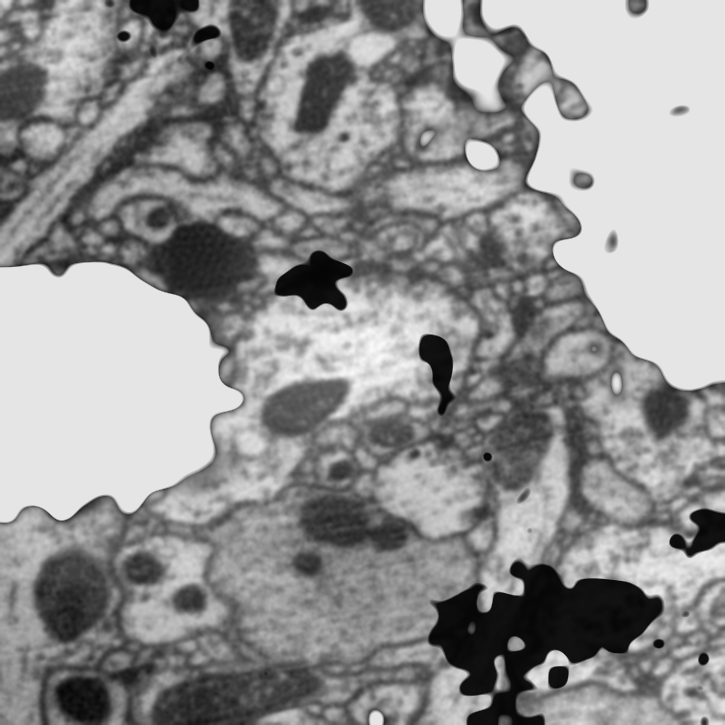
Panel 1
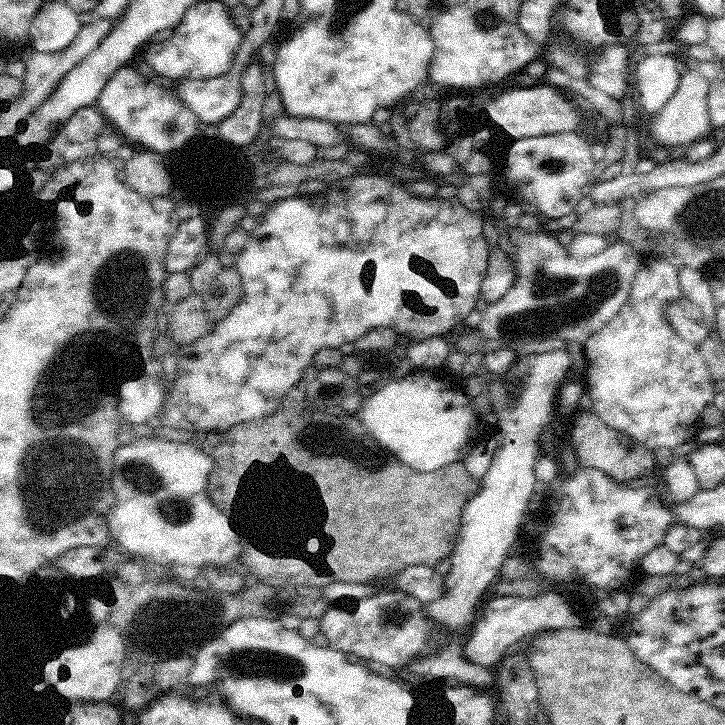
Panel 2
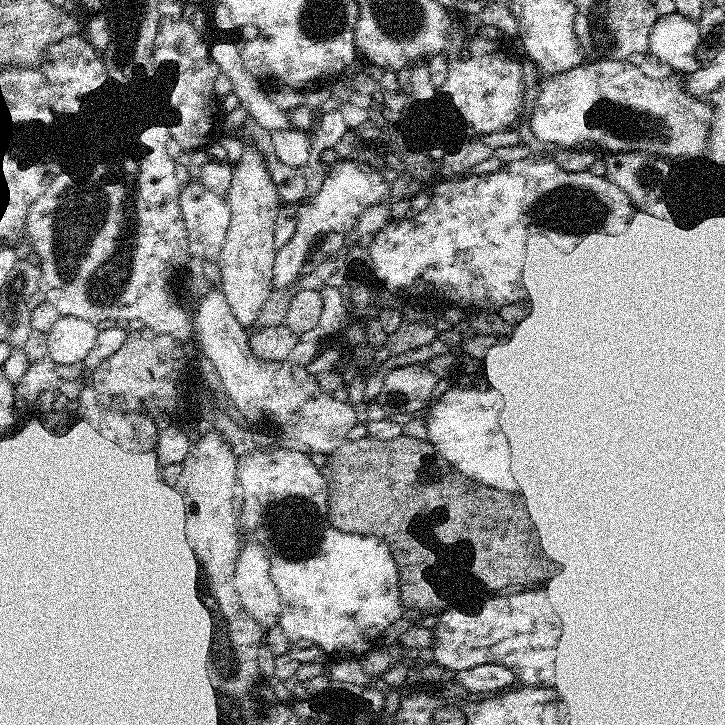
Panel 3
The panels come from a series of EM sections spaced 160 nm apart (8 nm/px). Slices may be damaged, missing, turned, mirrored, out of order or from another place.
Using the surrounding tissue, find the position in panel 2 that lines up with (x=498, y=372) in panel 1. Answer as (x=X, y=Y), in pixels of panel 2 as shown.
(x=496, y=307)

